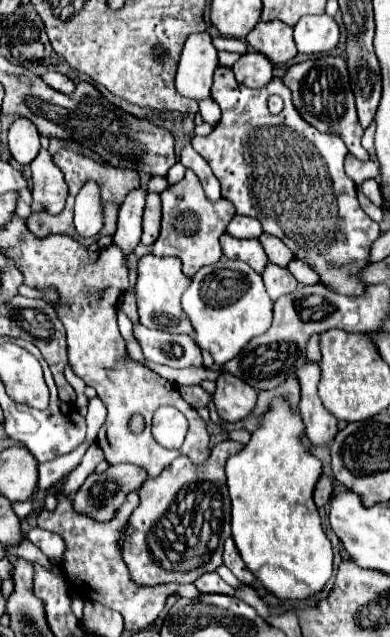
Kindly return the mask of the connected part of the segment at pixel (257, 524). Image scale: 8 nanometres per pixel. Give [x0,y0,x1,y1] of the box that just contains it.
[225,363,337,601]

